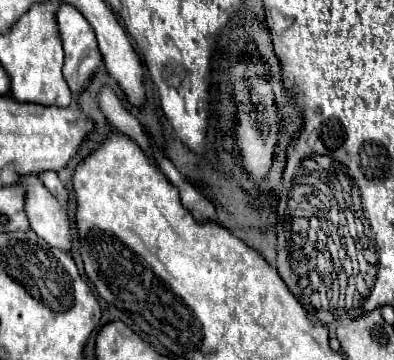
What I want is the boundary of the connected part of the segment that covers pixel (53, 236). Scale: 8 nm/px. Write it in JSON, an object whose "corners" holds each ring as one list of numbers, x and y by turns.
{"corners":[[20,176,16,184,24,186,26,192,24,212,28,216,30,228,50,246,70,250,70,224,66,206,62,206,36,176]]}

